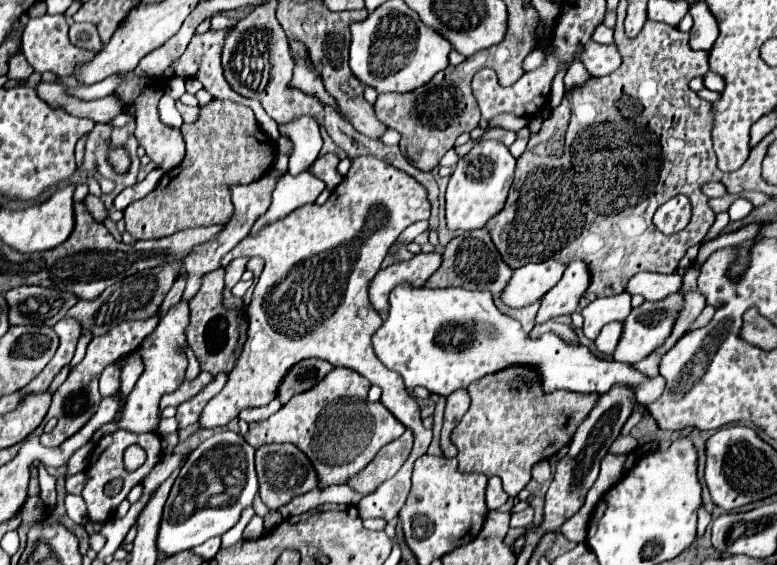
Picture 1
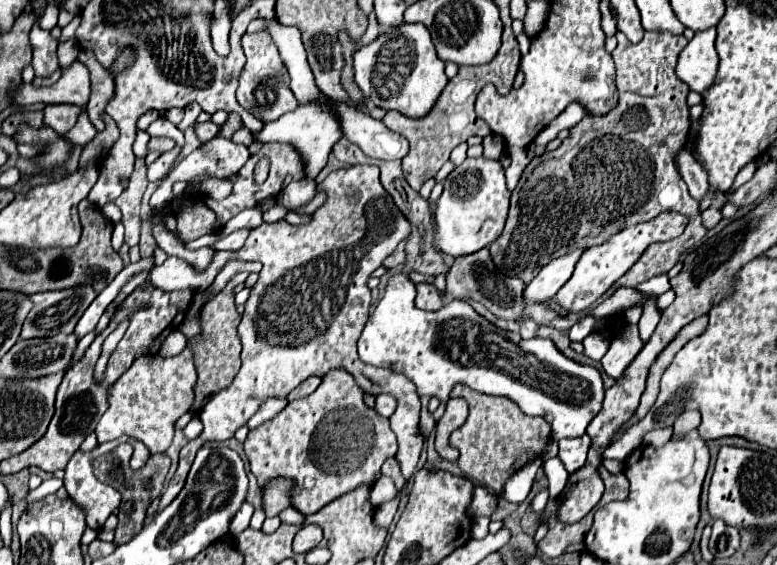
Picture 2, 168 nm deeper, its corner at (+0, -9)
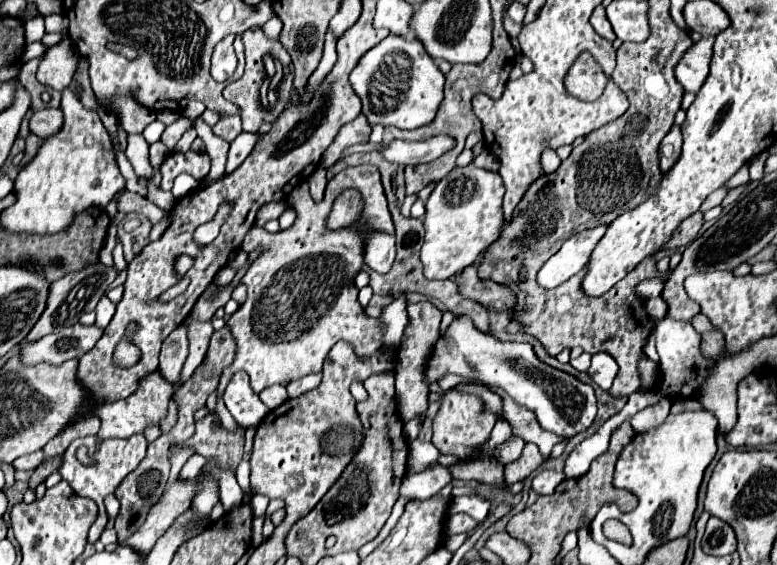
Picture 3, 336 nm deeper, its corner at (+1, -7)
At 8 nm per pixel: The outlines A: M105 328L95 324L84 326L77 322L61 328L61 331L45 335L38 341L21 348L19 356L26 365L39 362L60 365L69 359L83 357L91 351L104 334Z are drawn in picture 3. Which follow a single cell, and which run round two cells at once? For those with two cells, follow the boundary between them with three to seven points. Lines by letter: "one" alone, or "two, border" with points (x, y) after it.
A: one

